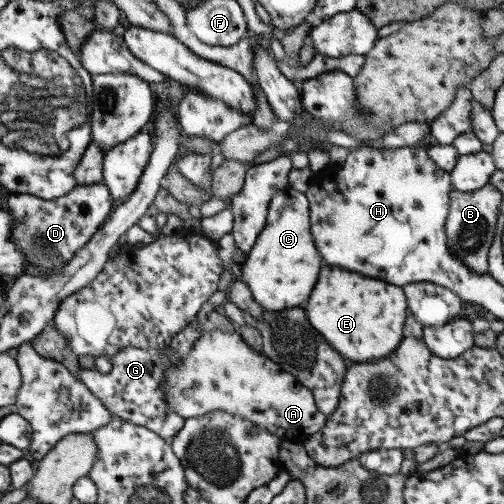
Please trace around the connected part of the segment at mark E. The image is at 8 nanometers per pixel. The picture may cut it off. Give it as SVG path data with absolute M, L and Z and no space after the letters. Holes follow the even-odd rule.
M321 267L318 284L304 305L312 326L326 338L326 342L354 363L377 361L392 354L403 340L407 317L407 298L403 288L382 280L362 276L344 268ZM320 290L322 300L320 302ZM346 300L346 302L338 302Z

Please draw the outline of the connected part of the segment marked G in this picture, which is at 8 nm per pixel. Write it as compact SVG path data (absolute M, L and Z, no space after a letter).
M195 319L172 339L169 347L170 353L174 353L174 356L170 358L164 357L164 355L160 356L159 350L134 349L128 346L113 356L110 372L102 373L96 368L87 369L80 366L77 376L114 416L136 426L145 426L158 434L160 438L168 440L168 438L175 437L176 433L184 426L185 418L170 410L167 402L163 399L165 395L161 390L163 372L167 368L180 366L183 358L194 348L194 342L202 334L204 334L204 330L198 329Z

